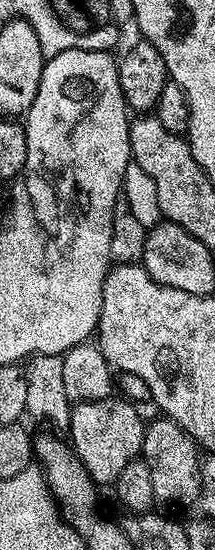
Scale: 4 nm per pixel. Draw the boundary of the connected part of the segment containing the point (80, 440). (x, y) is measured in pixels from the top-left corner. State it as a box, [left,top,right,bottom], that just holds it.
[66,397,146,485]

